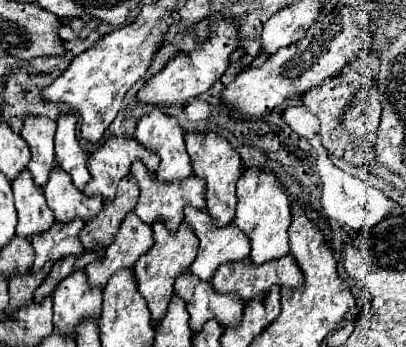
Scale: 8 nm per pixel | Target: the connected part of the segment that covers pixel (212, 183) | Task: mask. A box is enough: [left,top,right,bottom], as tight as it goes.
[185,131,243,225]

